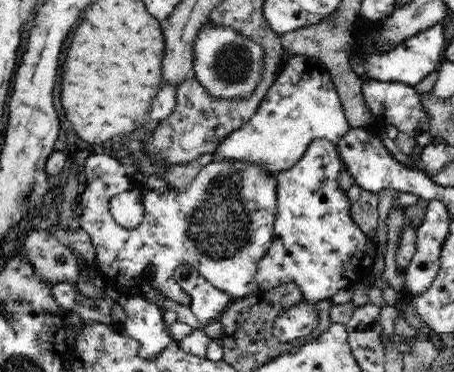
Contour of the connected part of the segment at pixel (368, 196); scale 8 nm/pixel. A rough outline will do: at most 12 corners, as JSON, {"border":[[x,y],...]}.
{"border":[[362,190],[352,220],[368,239],[379,221],[378,193]]}

